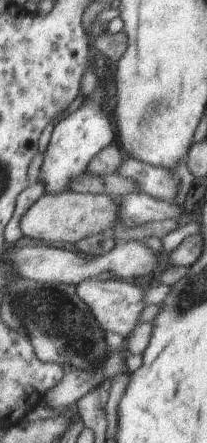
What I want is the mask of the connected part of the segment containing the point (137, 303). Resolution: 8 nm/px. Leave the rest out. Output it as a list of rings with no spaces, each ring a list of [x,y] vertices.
[[[97,278],[85,280],[79,285],[79,297],[89,305],[90,310],[94,313],[95,319],[98,319],[99,325],[106,331],[112,331],[129,339],[130,335],[139,325],[144,309],[148,305],[145,303],[145,284],[121,279],[110,279],[99,281]]]

